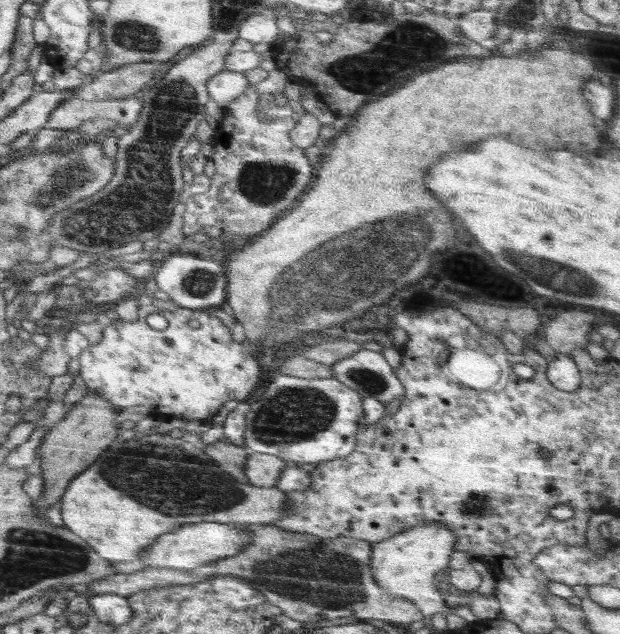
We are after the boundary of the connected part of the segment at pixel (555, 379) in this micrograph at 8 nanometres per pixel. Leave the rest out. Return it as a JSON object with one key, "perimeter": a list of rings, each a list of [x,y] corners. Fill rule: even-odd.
{"perimeter":[[[556,352],[556,359],[548,363],[546,377],[551,385],[565,392],[573,392],[581,385],[581,375],[576,362],[561,352]]]}

